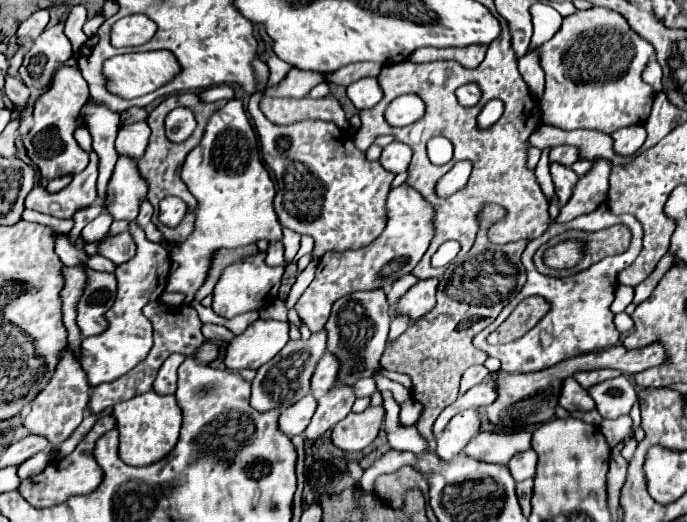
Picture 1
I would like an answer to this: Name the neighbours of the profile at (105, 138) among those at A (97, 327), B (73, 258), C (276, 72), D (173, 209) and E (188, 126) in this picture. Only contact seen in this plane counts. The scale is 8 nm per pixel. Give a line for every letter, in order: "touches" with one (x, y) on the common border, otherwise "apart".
A: apart
B: apart
C: apart
D: apart
E: apart

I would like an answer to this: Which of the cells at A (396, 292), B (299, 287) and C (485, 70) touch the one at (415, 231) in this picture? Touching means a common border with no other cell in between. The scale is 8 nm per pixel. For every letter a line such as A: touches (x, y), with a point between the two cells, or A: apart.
A: touches (395, 280)
B: touches (307, 285)
C: touches (433, 219)

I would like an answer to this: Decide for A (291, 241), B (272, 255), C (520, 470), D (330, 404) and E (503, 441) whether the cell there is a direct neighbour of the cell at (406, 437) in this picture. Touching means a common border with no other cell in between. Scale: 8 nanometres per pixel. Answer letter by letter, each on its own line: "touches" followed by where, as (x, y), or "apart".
A: apart
B: apart
C: apart
D: apart
E: apart

